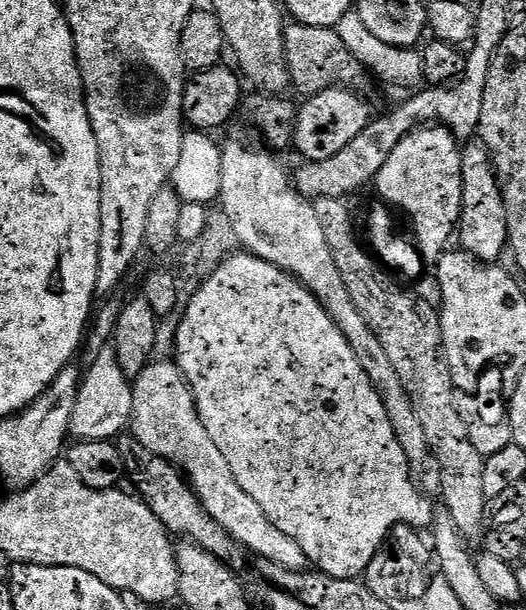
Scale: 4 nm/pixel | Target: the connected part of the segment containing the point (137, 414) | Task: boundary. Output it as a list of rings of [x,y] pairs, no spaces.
[[[150,362],[141,375],[136,377],[133,383],[131,434],[141,445],[147,445],[151,453],[159,453],[159,457],[181,468],[193,490],[201,498],[201,503],[207,509],[207,513],[211,513],[211,517],[215,517],[215,521],[219,521],[219,525],[223,525],[223,529],[227,529],[227,533],[237,543],[240,543],[246,552],[251,551],[257,559],[266,559],[292,571],[303,571],[310,566],[309,558],[303,553],[303,549],[299,549],[299,545],[295,545],[295,541],[291,541],[287,533],[282,533],[278,527],[271,525],[271,517],[263,513],[259,501],[255,501],[255,497],[251,497],[251,493],[247,493],[247,489],[239,485],[235,473],[231,473],[231,465],[227,465],[227,457],[219,453],[215,441],[211,441],[207,429],[203,429],[203,421],[197,412],[195,397],[191,393],[188,381],[185,380],[185,374],[177,368],[176,362]]]

